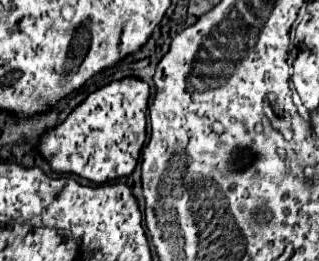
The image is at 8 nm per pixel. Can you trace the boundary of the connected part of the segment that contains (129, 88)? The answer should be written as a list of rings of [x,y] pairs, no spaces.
[[[135,76],[111,82],[91,92],[59,126],[41,134],[37,150],[49,162],[53,172],[77,174],[95,184],[129,176],[135,170],[145,144],[149,98],[149,84]]]

